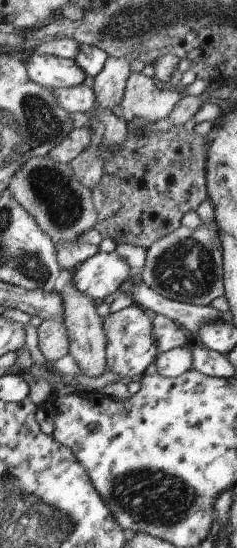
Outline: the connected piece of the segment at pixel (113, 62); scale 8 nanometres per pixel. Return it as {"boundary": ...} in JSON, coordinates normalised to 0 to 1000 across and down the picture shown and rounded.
{"boundary":[[[451,104],[430,126],[392,141],[384,157],[409,179],[409,195],[473,203],[515,184],[532,144],[549,139],[544,111],[523,106]]]}

